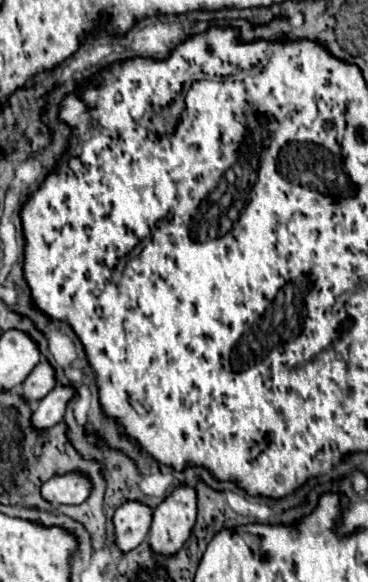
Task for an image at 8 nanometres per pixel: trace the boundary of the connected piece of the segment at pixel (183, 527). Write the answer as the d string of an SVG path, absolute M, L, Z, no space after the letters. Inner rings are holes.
M179 486L153 510L153 522L147 538L151 552L159 556L173 556L179 548L183 548L195 524L195 502L195 490Z

